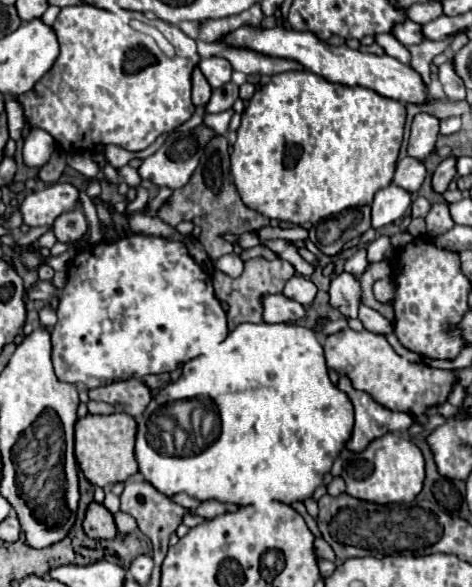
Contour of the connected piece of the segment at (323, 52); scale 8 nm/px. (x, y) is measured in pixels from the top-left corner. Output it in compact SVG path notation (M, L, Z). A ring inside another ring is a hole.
M243 26L227 34L225 42L231 46L239 46L239 48L251 48L267 56L297 60L309 72L315 72L329 82L347 84L347 86L365 86L365 88L375 90L379 96L385 96L385 98L391 98L403 104L407 102L425 104L429 100L429 92L427 92L423 78L409 64L401 64L397 58L391 58L387 54L375 56L375 54L363 54L359 50L351 50L347 46L331 46L319 40L311 32L297 32L297 30L285 30L285 28L259 30L255 26Z

